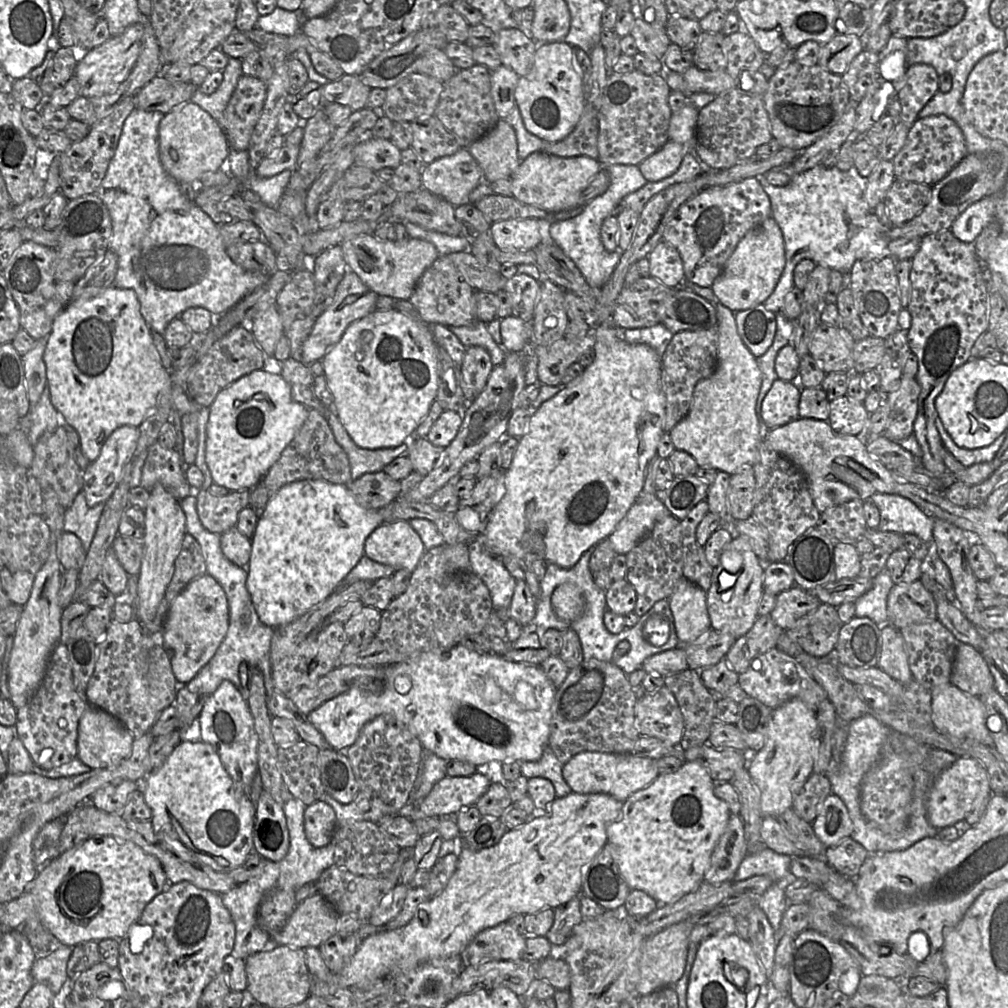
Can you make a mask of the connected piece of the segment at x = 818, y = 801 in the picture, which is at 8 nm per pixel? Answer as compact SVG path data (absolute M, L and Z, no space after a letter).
M812 773L794 798L792 809L801 819L812 824L829 794L831 794L829 779L825 775Z

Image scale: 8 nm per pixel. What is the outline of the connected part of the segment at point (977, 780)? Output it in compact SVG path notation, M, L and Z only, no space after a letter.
M958 757L934 779L926 804L928 822L938 830L953 826L974 809L988 804L991 795L988 774L983 764L972 757Z

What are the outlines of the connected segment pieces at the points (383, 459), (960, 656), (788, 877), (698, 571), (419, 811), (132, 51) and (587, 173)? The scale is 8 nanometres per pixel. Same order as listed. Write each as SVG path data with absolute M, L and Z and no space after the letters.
M333 408L325 411L325 418L337 443L347 454L352 480L356 480L366 473L382 472L384 467L394 459L407 455L408 447L404 443L395 448L374 450L361 448L351 439Z
M962 642L957 646L950 682L975 697L995 689L994 678L981 652Z
M768 847L758 853L748 854L735 874L734 882L756 875L767 875L775 884L787 887L798 879L790 869L792 858L789 855L776 853Z
M702 500L680 521L683 555L682 575L705 592L708 591L711 584L713 567L706 559L704 548L697 543L696 529L708 512L708 503L706 500Z
M480 772L471 776L445 776L423 800L409 807L409 818L415 821L429 816L455 817L464 808L475 805L491 783Z
M141 23L129 25L120 35L111 36L103 44L89 50L77 62L74 76L80 86L80 96L89 99L114 92L117 87L128 77L141 48L143 26Z
M542 151L530 154L520 162L510 176L512 196L521 203L533 205L548 212L558 212L578 206L578 199L591 179L603 169L597 160L587 156L558 157Z

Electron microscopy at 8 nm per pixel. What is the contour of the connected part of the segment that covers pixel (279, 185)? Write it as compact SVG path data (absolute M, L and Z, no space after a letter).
M250 169L247 188L259 195L261 201L270 207L277 208L293 170L284 170L271 177L259 177Z

